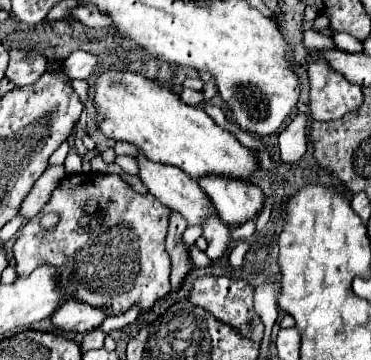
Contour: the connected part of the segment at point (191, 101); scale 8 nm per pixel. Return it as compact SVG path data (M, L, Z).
M185 88L185 90L179 94L179 98L181 98L185 104L189 104L189 106L199 106L199 104L203 102L203 92Z

